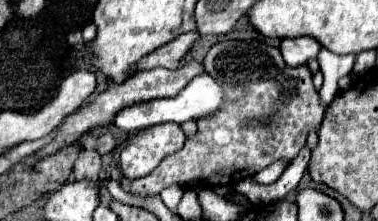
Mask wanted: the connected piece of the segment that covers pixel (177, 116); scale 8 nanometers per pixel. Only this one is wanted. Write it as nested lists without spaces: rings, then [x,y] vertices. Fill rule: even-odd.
[[[202,74],[202,76],[196,76],[176,98],[150,100],[146,104],[134,104],[130,108],[124,108],[116,116],[116,126],[122,128],[124,132],[136,132],[136,130],[144,130],[144,128],[150,128],[150,126],[166,124],[166,122],[182,124],[182,122],[188,122],[188,120],[200,120],[200,118],[206,118],[206,116],[212,116],[214,112],[218,112],[222,102],[224,102],[222,86],[212,76]]]

